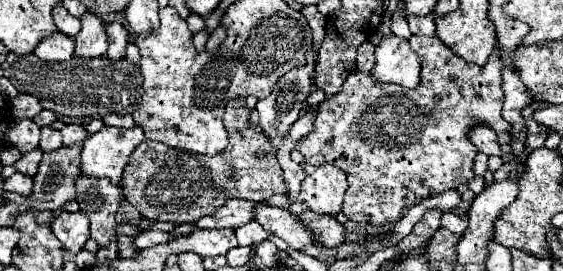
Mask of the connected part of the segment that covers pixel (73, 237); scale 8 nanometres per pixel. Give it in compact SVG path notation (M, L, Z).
M61 213L51 227L69 253L79 253L89 239L89 219L83 213Z

